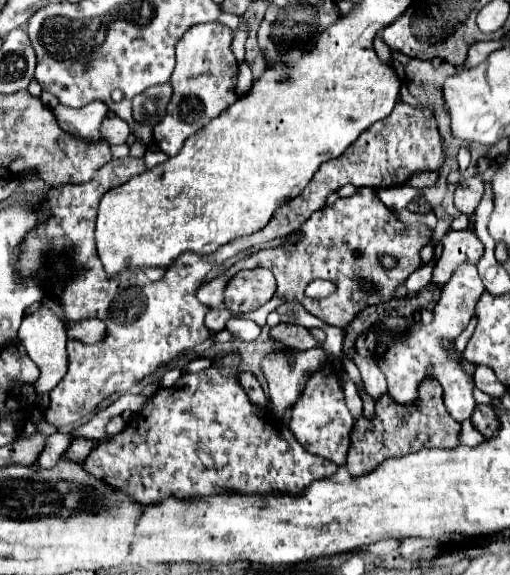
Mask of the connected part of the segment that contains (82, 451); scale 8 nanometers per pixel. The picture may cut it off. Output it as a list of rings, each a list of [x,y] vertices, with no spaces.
[[[80,437],[80,439],[74,439],[74,443],[70,445],[70,449],[66,451],[66,455],[70,455],[70,459],[74,457],[76,461],[78,459],[86,459],[90,455],[90,449],[94,445],[102,445],[102,441],[108,441],[110,437],[100,437],[100,439],[86,439],[86,437]]]

